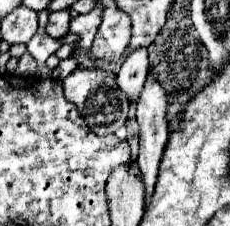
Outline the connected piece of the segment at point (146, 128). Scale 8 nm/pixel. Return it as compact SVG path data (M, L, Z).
M149 71L145 87L141 91L141 97L137 101L137 123L139 123L139 135L141 135L141 149L139 149L139 157L137 163L141 167L143 173L143 181L145 181L145 189L147 189L147 201L151 199L155 181L157 181L157 173L159 173L159 163L163 157L163 149L169 137L169 121L167 121L167 91L159 85L159 81L155 79L155 73Z

